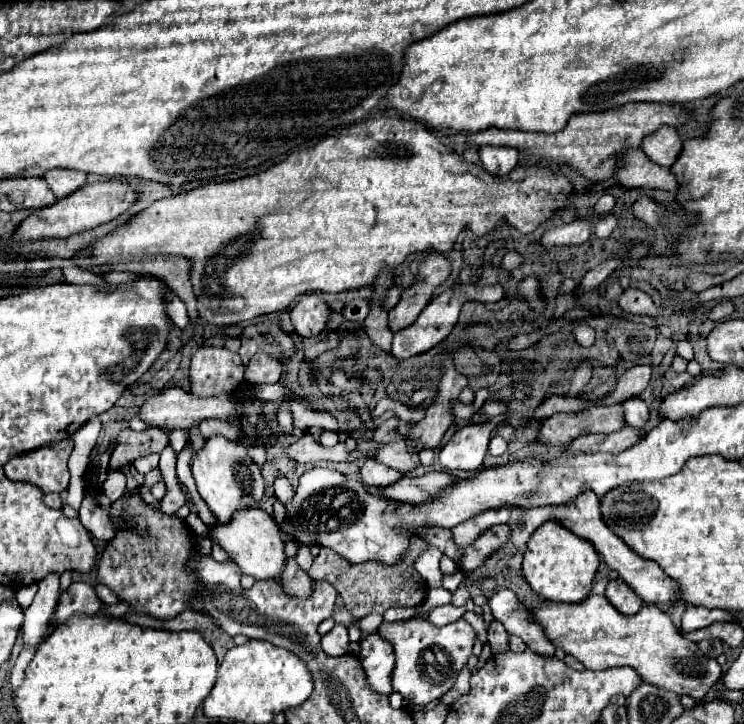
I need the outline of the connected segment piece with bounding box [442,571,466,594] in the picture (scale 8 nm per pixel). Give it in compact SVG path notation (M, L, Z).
M460 571L454 575L445 575L442 579L442 586L454 594L465 578L465 575Z

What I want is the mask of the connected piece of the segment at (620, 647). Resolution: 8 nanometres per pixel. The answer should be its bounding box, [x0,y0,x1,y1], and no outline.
[525,595,715,701]

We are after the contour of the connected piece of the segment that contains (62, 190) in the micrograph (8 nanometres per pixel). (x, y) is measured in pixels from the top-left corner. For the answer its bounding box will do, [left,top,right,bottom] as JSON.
[45,169,89,199]

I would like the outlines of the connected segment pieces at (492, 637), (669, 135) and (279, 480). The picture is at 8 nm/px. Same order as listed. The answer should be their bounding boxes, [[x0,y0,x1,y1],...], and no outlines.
[[489,621,509,653],[643,127,681,165],[273,475,293,501]]

